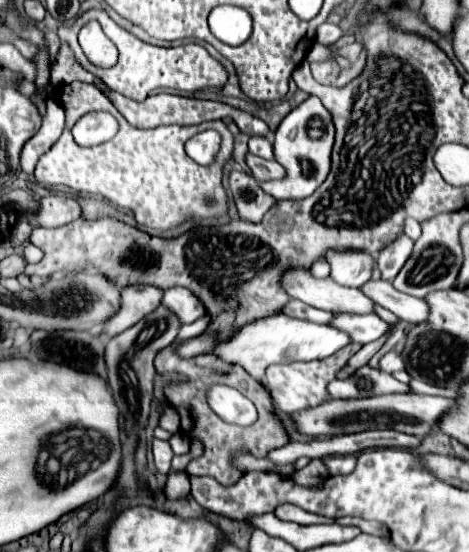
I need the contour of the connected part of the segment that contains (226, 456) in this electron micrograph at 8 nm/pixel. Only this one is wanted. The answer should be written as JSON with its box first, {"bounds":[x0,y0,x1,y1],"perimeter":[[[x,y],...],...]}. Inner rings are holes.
{"bounds":[155,348,287,486],"perimeter":[[[171,348],[169,352],[161,352],[155,356],[155,368],[159,372],[179,372],[185,374],[189,378],[189,382],[185,384],[169,384],[165,388],[165,398],[169,400],[169,404],[179,412],[181,416],[181,430],[191,436],[197,438],[205,452],[201,458],[189,462],[187,472],[193,476],[211,476],[217,482],[221,482],[223,486],[235,484],[241,478],[241,472],[237,472],[237,468],[231,466],[231,458],[233,452],[239,452],[241,448],[245,448],[245,452],[253,452],[253,456],[261,458],[265,456],[269,450],[285,446],[287,444],[287,434],[283,430],[283,426],[279,424],[277,416],[273,414],[273,400],[271,394],[259,386],[247,372],[243,372],[243,368],[239,366],[229,366],[221,360],[217,360],[215,356],[197,356],[197,358],[179,358]],[[215,370],[223,370],[227,376],[217,376]],[[213,384],[229,384],[231,388],[237,388],[243,396],[247,396],[249,400],[253,400],[255,408],[257,408],[257,422],[251,426],[235,426],[235,424],[227,424],[223,422],[207,404],[207,390]]]}

